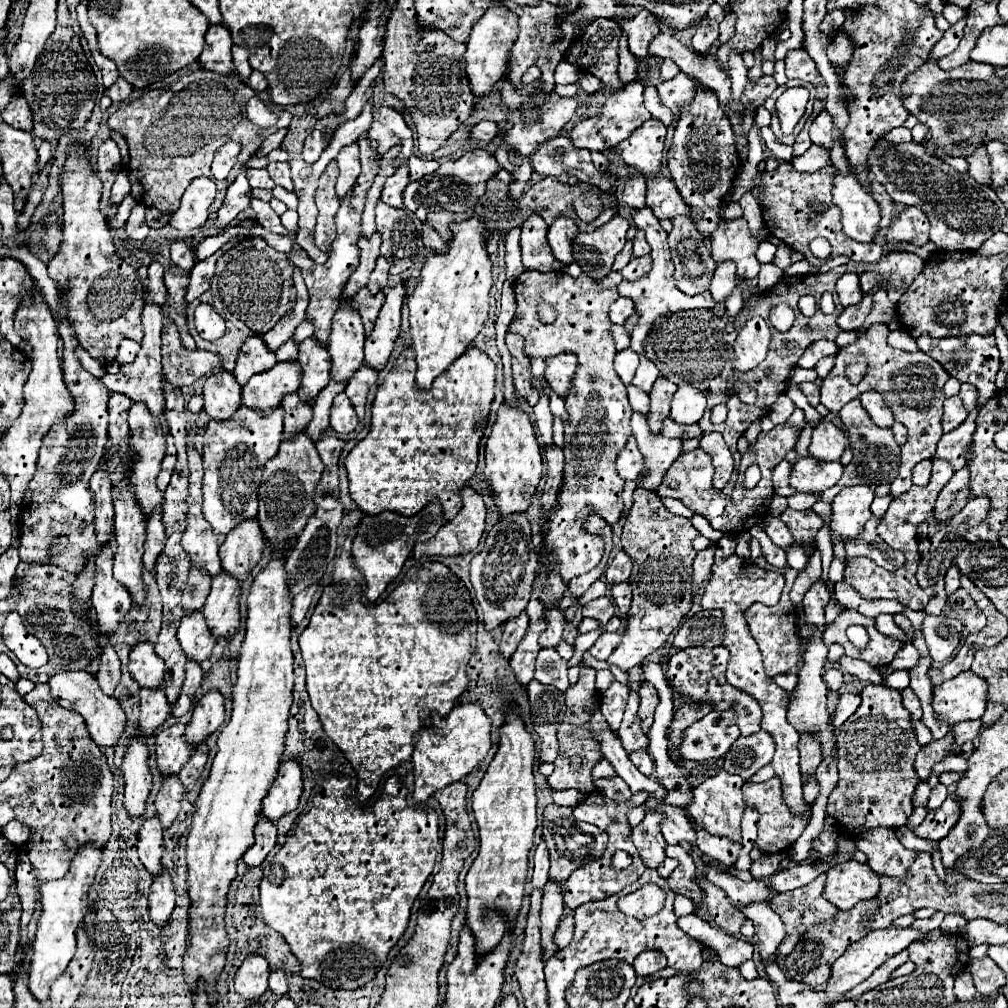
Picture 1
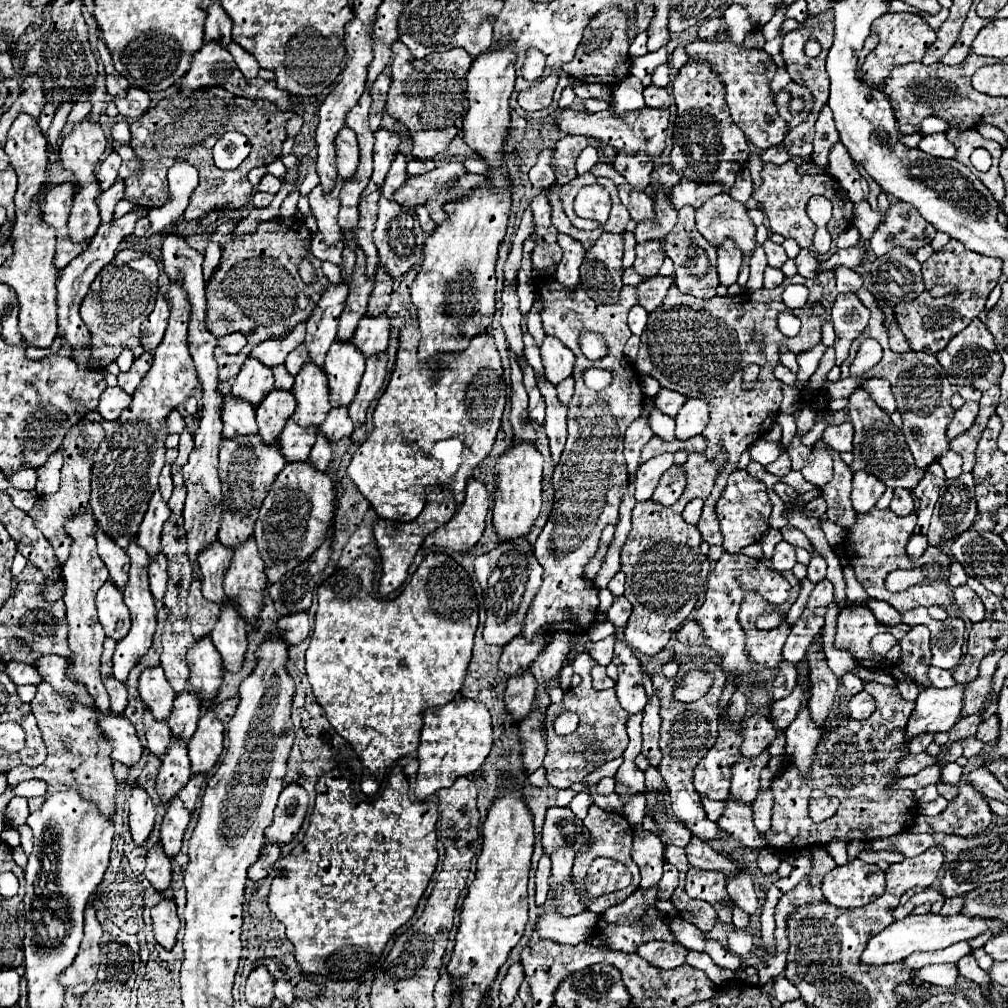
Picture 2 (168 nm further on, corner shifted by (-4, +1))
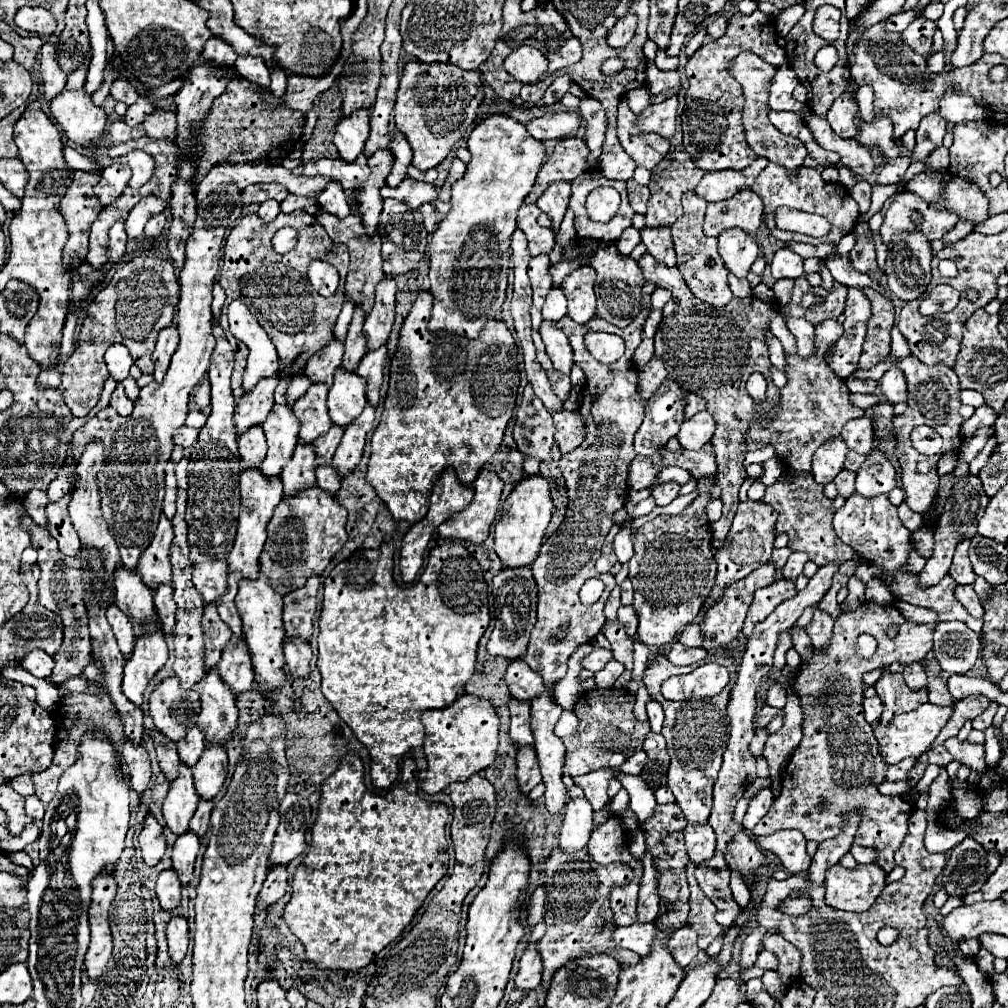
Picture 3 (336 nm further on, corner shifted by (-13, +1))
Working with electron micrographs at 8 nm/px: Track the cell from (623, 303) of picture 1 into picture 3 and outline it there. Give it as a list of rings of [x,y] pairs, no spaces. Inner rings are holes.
[[[652,309],[652,311],[650,311],[650,315],[648,315],[648,319],[646,319],[646,325],[644,325],[644,335],[646,335],[646,337],[654,337],[654,333],[656,333],[656,327],[658,327],[660,319],[662,319],[662,311]]]

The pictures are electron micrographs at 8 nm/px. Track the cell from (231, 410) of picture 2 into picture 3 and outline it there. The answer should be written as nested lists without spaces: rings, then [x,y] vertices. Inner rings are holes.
[[[254,425],[248,431],[244,431],[238,437],[238,447],[240,447],[240,459],[242,467],[258,467],[260,461],[266,457],[266,437],[262,425]]]

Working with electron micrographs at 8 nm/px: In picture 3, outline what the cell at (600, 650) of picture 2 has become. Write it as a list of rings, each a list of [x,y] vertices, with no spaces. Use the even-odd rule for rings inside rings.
[[[594,649],[584,661],[582,661],[582,665],[584,665],[584,669],[590,669],[590,671],[600,671],[600,669],[604,669],[604,665],[612,659],[614,655],[612,655],[612,651],[610,649]]]

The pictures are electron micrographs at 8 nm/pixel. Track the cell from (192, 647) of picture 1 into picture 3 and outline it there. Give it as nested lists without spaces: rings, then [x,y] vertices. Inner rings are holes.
[[[212,667],[196,685],[194,691],[200,695],[200,715],[198,725],[202,725],[208,743],[226,743],[238,719],[238,709],[234,701],[234,693],[226,689],[222,677],[216,667]]]

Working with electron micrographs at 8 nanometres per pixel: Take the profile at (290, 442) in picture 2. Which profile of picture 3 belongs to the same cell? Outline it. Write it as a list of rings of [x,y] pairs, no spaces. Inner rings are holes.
[[[298,443],[294,449],[294,455],[282,469],[282,483],[284,483],[284,495],[290,495],[292,491],[298,493],[298,489],[304,489],[306,485],[316,485],[316,453],[312,443]]]

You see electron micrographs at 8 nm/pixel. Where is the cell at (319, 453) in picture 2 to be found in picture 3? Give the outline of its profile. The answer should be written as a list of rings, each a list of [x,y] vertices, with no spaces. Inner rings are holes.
[[[322,465],[316,469],[316,479],[318,485],[324,487],[328,493],[336,493],[340,489],[340,479],[336,469],[332,469],[332,465]]]

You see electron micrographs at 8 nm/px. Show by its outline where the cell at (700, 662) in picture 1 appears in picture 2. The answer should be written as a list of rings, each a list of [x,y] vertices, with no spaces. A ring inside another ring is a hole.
[[[753,715],[751,719],[745,721],[745,727],[743,727],[743,739],[745,739],[741,745],[743,757],[761,755],[763,749],[767,749],[775,737],[777,735],[771,721],[761,715]]]

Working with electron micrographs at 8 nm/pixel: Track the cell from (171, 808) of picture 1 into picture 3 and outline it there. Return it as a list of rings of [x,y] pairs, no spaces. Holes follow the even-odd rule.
[[[186,831],[186,833],[178,835],[178,839],[174,843],[172,863],[174,863],[174,869],[180,873],[182,885],[186,885],[192,879],[198,847],[200,847],[200,839],[192,831]]]

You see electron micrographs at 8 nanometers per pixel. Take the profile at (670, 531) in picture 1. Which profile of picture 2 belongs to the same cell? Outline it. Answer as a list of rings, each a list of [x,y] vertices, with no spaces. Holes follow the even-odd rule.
[[[691,453],[684,469],[687,483],[677,503],[663,507],[649,499],[635,505],[631,517],[633,527],[621,551],[621,571],[627,575],[625,585],[629,585],[629,589],[625,589],[625,597],[633,605],[633,613],[623,631],[623,637],[625,643],[641,655],[655,655],[667,645],[671,633],[695,609],[699,593],[703,591],[711,569],[707,557],[699,551],[699,529],[695,525],[685,523],[681,511],[685,503],[692,499],[705,500],[709,496],[717,477],[717,469],[721,471],[721,457],[717,461],[709,461],[701,453]]]

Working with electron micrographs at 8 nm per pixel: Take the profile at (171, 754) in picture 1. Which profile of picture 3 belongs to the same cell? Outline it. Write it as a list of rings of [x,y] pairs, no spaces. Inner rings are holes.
[[[180,763],[178,777],[170,783],[168,795],[162,803],[162,813],[164,813],[164,819],[166,819],[168,827],[172,829],[172,833],[180,835],[188,829],[188,821],[196,811],[198,799],[200,797],[194,789],[192,771],[186,763]]]

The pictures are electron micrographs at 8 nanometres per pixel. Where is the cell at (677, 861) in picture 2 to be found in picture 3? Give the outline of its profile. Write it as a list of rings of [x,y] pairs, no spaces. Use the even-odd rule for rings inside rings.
[[[688,861],[688,883],[690,883],[690,913],[688,913],[688,925],[698,933],[698,947],[706,949],[718,935],[724,933],[724,927],[716,923],[716,905],[704,897],[704,893],[698,889],[696,877],[694,877],[696,865]]]

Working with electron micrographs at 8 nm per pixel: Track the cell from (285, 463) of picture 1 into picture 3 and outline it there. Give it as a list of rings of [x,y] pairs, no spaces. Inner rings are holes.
[[[320,487],[302,489],[294,495],[282,497],[280,505],[274,509],[274,517],[268,523],[268,529],[266,529],[268,539],[266,539],[262,555],[260,555],[260,571],[270,579],[270,585],[280,595],[286,595],[292,589],[302,587],[308,577],[320,575],[326,569],[330,559],[342,549],[342,545],[348,539],[348,535],[346,535],[346,515],[348,513],[346,513],[346,509],[342,509],[342,505],[338,505],[338,499],[334,495],[330,495],[328,491],[320,489]]]

